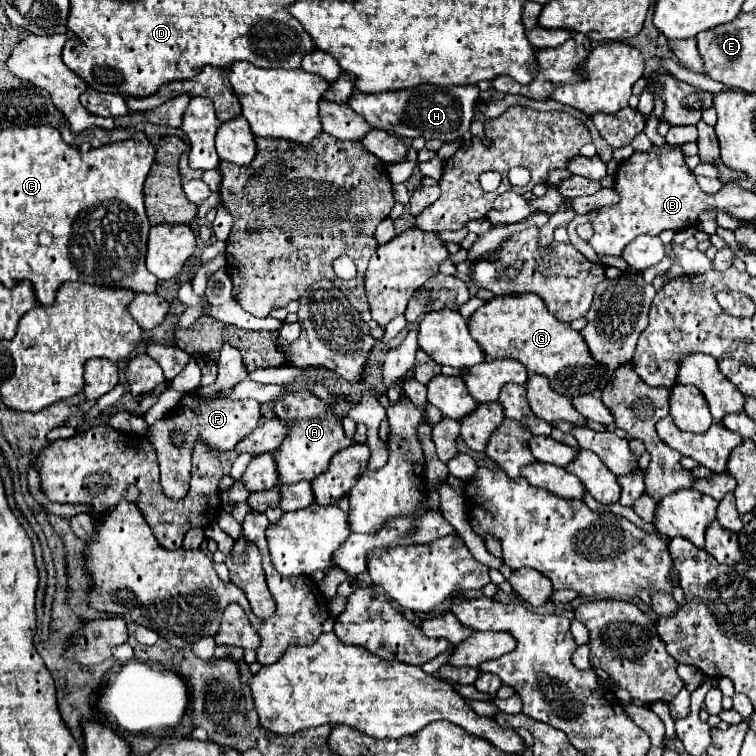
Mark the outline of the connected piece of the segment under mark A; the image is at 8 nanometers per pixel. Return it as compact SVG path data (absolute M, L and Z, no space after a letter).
M288 391L284 399L276 401L274 405L276 417L282 421L292 423L292 431L284 439L282 447L274 451L276 463L278 463L278 475L280 483L292 485L298 481L312 481L320 473L328 469L330 459L340 451L352 445L352 439L346 439L342 431L342 419L328 411L322 399L312 395L310 391Z

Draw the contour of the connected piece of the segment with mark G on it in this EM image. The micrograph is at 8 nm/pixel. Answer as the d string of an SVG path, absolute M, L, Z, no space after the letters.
M512 295L512 297L494 297L484 303L468 323L472 337L480 343L486 357L490 359L516 359L520 361L530 375L538 373L550 379L552 389L578 397L594 393L606 377L606 369L592 355L584 339L570 325L560 323L538 295Z

